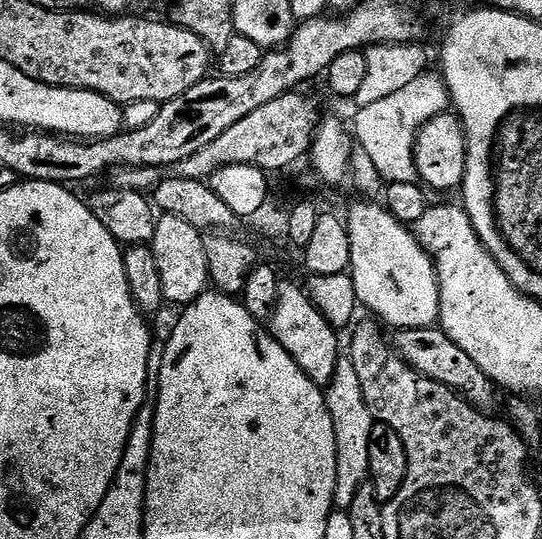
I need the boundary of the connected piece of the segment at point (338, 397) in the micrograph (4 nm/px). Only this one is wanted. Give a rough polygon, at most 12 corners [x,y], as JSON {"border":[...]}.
{"border":[[350,358],[326,392],[339,462],[334,506],[350,508],[367,470],[369,433]]}

